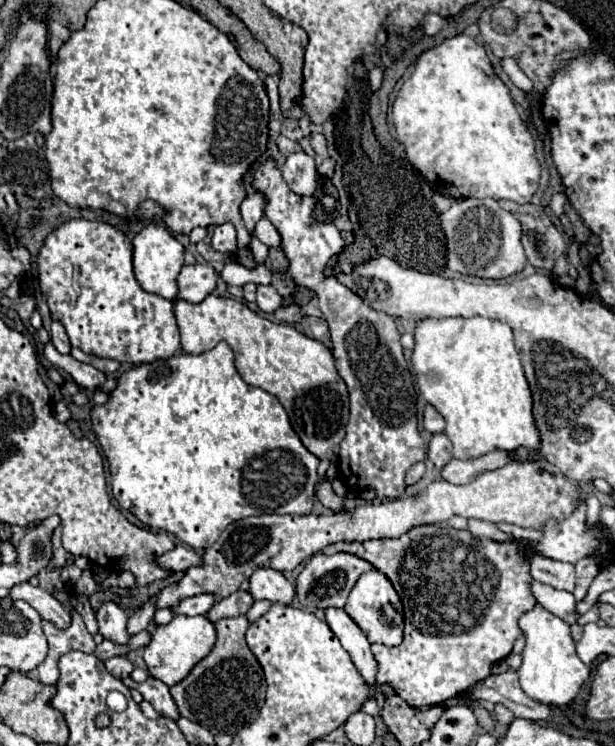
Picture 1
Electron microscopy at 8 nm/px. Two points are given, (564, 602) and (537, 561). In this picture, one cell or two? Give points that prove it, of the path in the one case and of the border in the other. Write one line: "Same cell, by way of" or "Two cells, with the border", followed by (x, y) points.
Two cells, with the border (535, 580), (539, 581), (540, 583), (548, 584), (549, 586), (554, 587), (554, 589), (572, 592)

